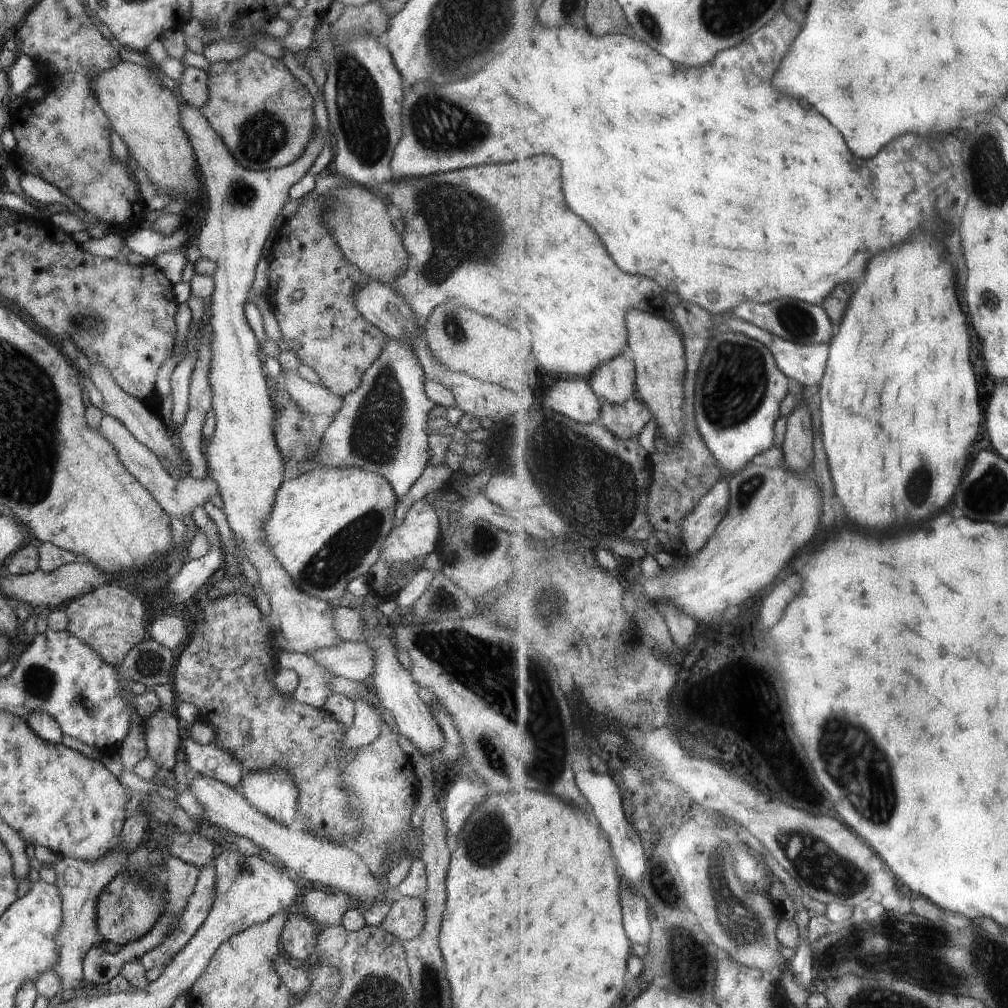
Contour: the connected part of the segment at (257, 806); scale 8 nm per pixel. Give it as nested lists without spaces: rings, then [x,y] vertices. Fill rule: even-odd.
[[[282,768],[260,770],[241,778],[239,791],[254,810],[284,826],[294,822],[298,807],[298,788]]]

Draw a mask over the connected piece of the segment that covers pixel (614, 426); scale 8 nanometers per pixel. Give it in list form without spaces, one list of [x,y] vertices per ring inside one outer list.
[[[634,397],[626,404],[603,401],[601,423],[609,427],[620,438],[636,438],[654,418],[653,411],[640,398]]]

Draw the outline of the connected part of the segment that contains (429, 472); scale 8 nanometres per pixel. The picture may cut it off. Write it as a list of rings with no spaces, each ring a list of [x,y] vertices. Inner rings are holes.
[[[428,465],[422,476],[416,480],[416,483],[412,485],[408,494],[396,504],[396,512],[394,512],[394,522],[392,522],[392,530],[404,520],[404,516],[408,511],[408,508],[412,506],[416,501],[421,500],[429,493],[435,491],[441,491],[446,484],[451,482],[454,470],[448,465],[444,466],[432,466]]]

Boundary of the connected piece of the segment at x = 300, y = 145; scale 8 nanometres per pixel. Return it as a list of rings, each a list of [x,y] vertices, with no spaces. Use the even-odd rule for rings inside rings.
[[[251,47],[242,58],[233,62],[211,63],[208,68],[208,102],[201,108],[208,124],[222,138],[234,160],[253,171],[265,171],[292,164],[298,160],[306,144],[312,138],[312,130],[316,125],[312,110],[312,95],[300,81],[282,64],[282,60],[270,57]]]

